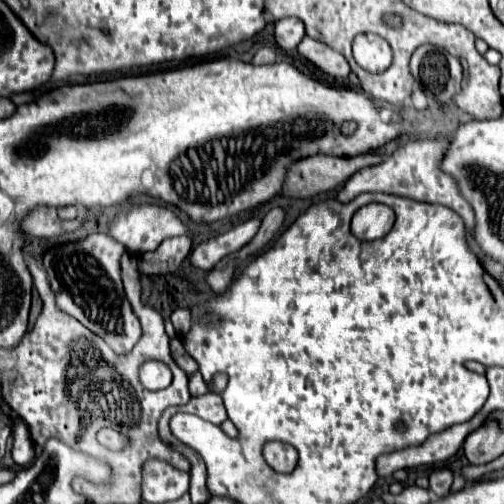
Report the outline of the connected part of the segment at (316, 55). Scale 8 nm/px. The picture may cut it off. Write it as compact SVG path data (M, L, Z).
M305 37L297 51L307 57L309 61L313 61L319 69L323 69L325 73L329 75L335 75L335 77L347 77L349 75L349 63L345 61L345 57L331 49L329 45L325 45L323 41L317 41L317 39L311 39L311 37Z

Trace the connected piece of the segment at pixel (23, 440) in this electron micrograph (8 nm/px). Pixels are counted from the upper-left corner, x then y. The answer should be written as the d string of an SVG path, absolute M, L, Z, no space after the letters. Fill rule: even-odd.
M19 419L15 421L15 427L13 427L13 435L15 435L15 441L13 441L13 459L17 465L25 465L29 461L33 461L35 457L35 447L33 447L33 441L29 437L29 429L27 425Z

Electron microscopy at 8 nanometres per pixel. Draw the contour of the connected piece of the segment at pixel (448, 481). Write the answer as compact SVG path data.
M446 467L441 469L434 469L429 477L429 483L431 483L431 491L439 497L445 497L451 486L453 485L454 473Z

